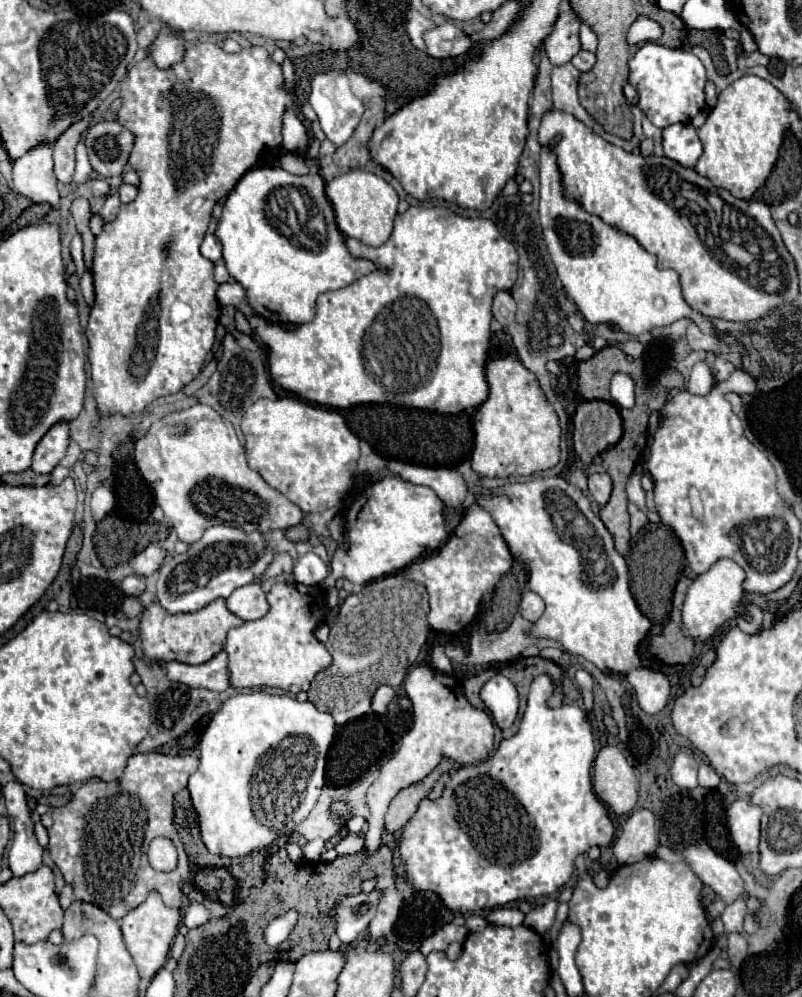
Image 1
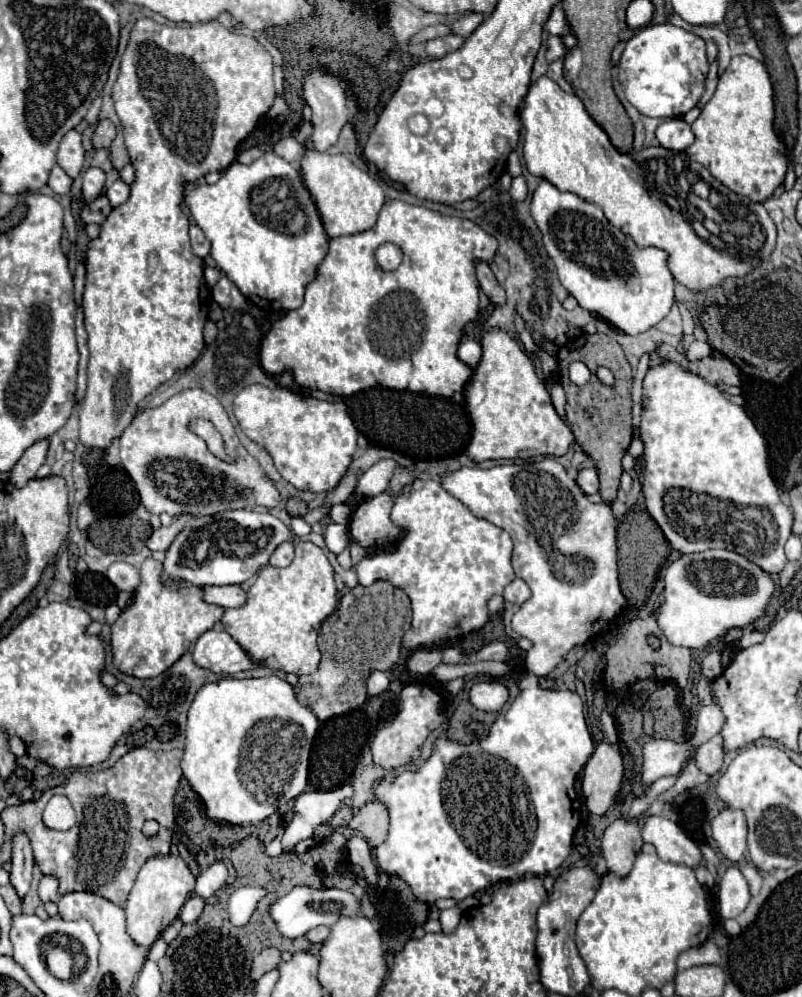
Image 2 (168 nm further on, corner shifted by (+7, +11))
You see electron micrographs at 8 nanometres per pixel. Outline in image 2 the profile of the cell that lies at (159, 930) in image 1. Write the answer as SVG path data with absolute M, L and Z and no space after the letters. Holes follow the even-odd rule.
M158 854L148 858L136 878L136 884L126 900L126 922L128 934L138 942L142 948L150 948L152 942L160 936L160 932L170 926L184 902L192 896L196 884L196 876L188 868L188 864L178 854Z

